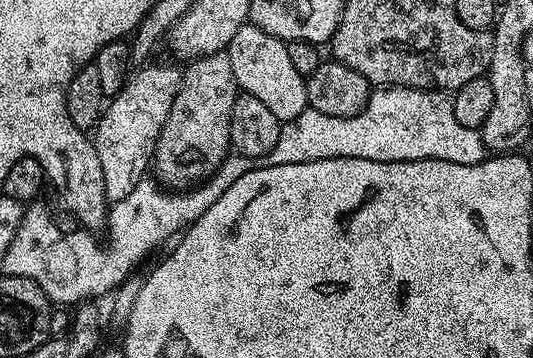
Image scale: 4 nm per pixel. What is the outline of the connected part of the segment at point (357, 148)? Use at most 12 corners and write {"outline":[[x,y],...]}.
{"outline":[[377,87],[354,117],[307,108],[266,165],[479,163],[444,92]]}

